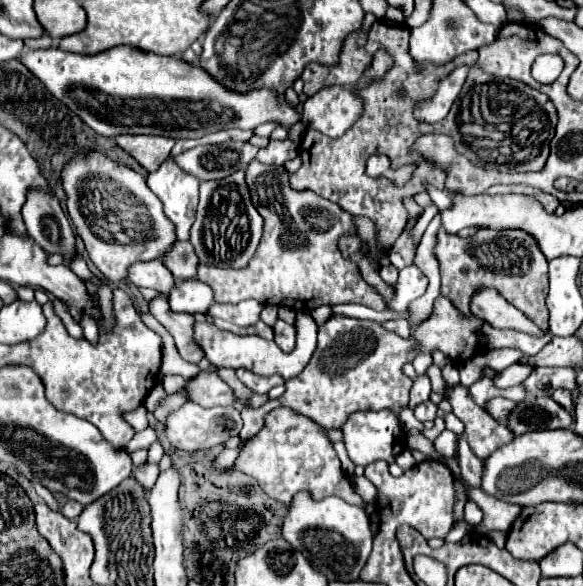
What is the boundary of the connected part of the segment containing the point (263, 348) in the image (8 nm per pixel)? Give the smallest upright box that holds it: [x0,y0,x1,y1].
[193,311,317,381]

